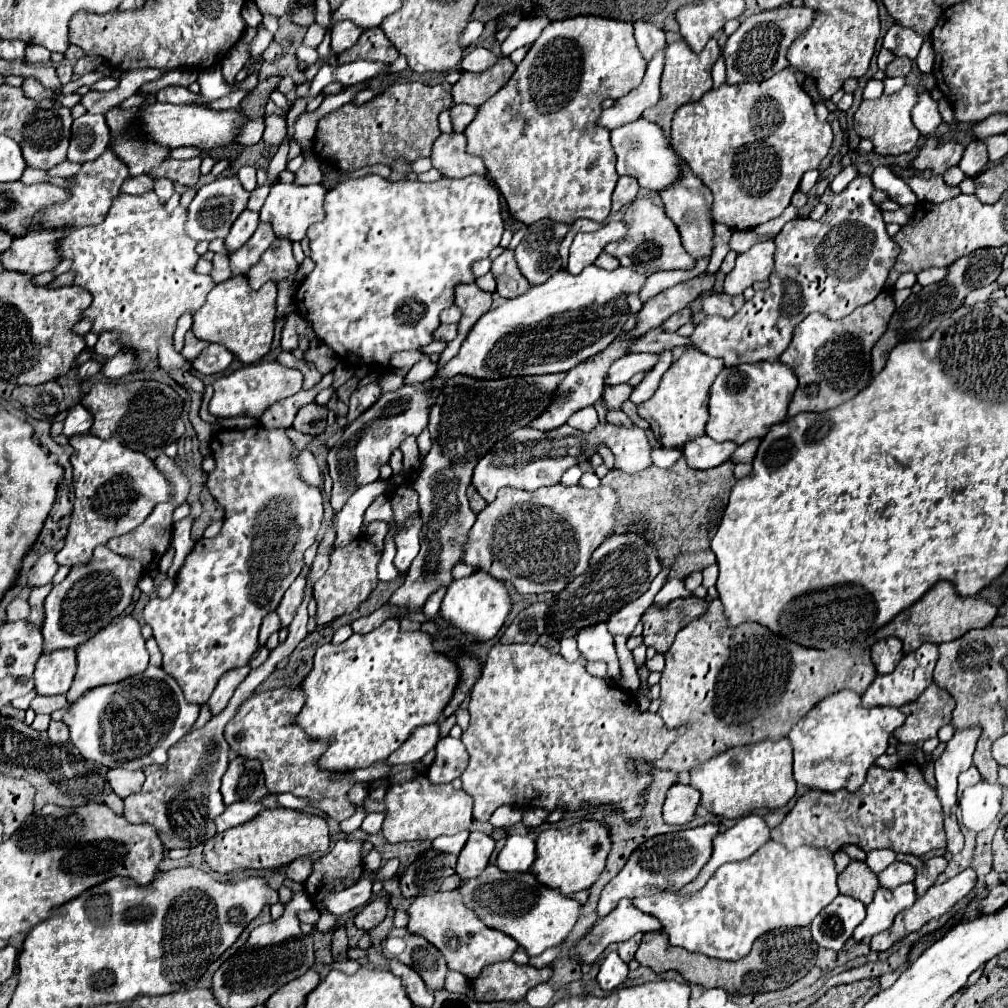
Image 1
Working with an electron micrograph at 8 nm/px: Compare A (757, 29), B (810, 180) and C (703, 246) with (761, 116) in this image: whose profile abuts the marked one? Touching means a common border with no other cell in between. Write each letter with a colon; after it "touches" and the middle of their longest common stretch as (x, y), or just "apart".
A: touches (756, 81)
B: touches (804, 174)
C: touches (702, 183)

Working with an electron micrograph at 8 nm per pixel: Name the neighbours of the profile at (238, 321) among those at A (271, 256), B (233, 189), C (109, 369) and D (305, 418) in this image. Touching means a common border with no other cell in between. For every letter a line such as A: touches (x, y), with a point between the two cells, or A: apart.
A: touches (260, 286)
B: apart
C: apart
D: apart

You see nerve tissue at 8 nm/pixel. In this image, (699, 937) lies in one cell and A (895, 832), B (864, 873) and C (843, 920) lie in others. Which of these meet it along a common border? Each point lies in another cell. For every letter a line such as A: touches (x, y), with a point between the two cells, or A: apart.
A: touches (800, 845)
B: touches (836, 883)
C: touches (821, 909)

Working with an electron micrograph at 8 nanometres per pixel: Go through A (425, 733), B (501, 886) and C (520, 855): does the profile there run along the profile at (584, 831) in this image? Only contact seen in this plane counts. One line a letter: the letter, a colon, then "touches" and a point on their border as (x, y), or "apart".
A: apart
B: touches (548, 885)
C: touches (535, 852)

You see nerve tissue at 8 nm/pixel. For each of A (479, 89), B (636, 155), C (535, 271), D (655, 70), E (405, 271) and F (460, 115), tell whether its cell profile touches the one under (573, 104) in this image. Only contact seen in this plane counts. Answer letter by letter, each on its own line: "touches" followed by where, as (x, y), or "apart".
A: touches (499, 89)
B: touches (614, 153)
C: touches (550, 219)
D: touches (637, 85)
E: touches (495, 185)
F: touches (472, 119)

